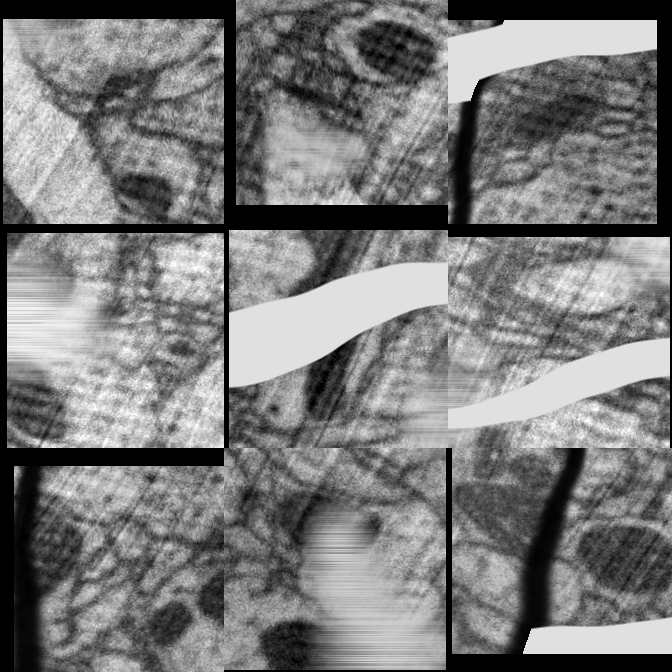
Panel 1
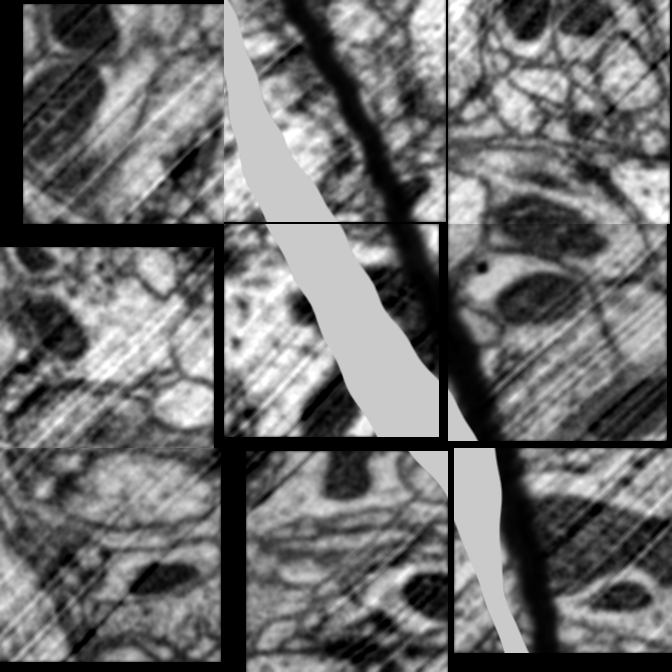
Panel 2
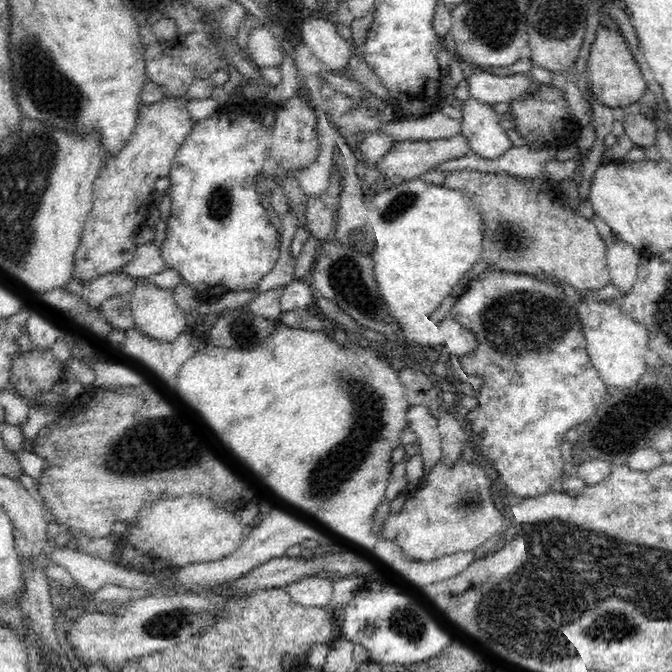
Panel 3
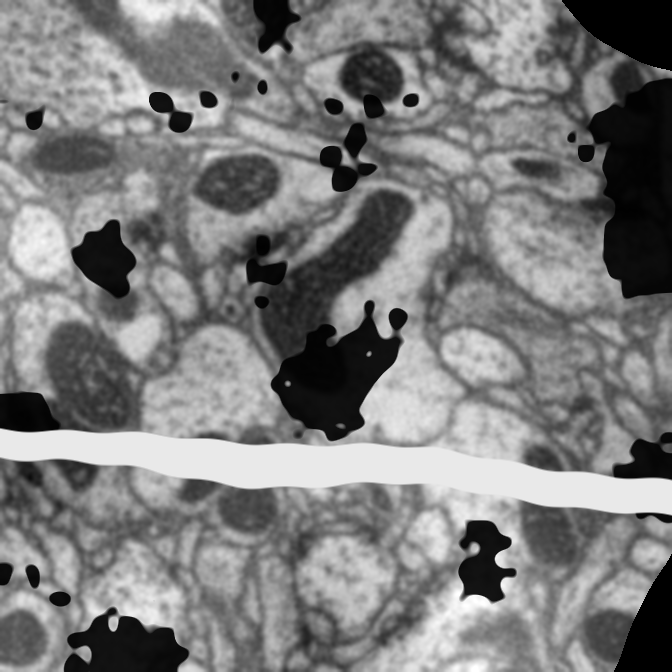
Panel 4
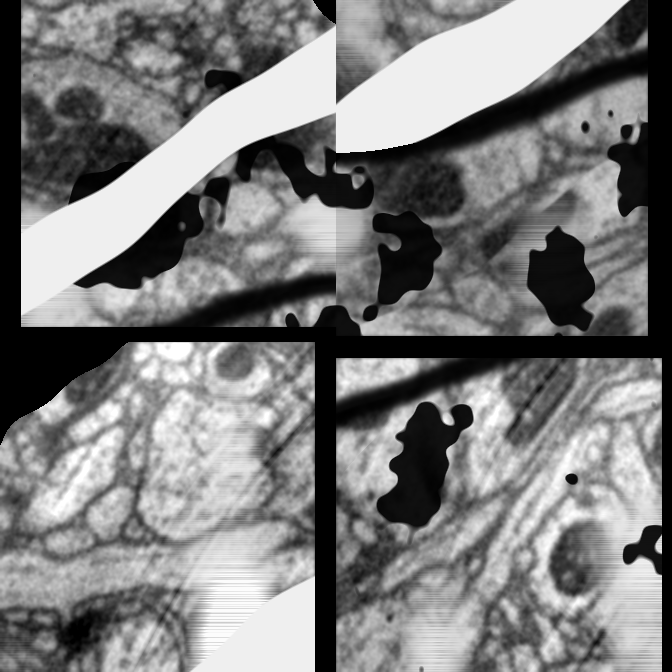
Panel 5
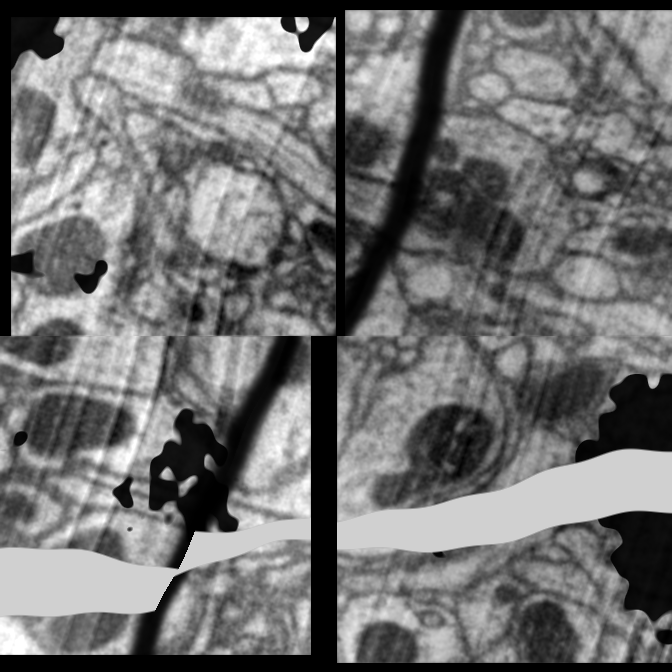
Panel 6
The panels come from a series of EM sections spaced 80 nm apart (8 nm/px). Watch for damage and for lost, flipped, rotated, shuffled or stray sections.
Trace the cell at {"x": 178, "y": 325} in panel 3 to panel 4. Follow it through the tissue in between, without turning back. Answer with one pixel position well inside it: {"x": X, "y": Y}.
{"x": 429, "y": 528}

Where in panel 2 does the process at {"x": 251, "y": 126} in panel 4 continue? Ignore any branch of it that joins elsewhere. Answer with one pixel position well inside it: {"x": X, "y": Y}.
{"x": 420, "y": 513}

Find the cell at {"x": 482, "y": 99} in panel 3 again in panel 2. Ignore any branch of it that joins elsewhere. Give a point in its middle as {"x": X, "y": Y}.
{"x": 555, "y": 85}

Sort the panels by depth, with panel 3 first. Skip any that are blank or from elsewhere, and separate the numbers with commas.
3, 2, 4, 1, 5, 6

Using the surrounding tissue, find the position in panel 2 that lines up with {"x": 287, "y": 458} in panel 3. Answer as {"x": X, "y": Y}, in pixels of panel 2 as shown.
{"x": 292, "y": 386}

